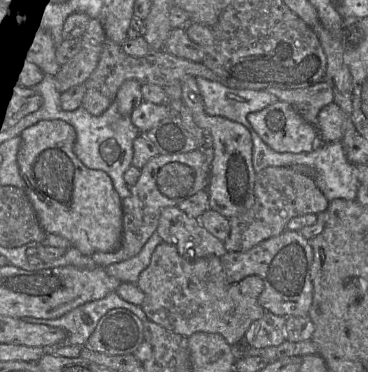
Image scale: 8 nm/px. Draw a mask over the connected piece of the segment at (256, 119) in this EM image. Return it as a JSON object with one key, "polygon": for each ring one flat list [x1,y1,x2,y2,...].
{"polygon":[[277,101,260,111,251,112,247,115,247,119,261,139,278,153,312,152,324,143,320,139,316,126,307,122,287,102]]}

